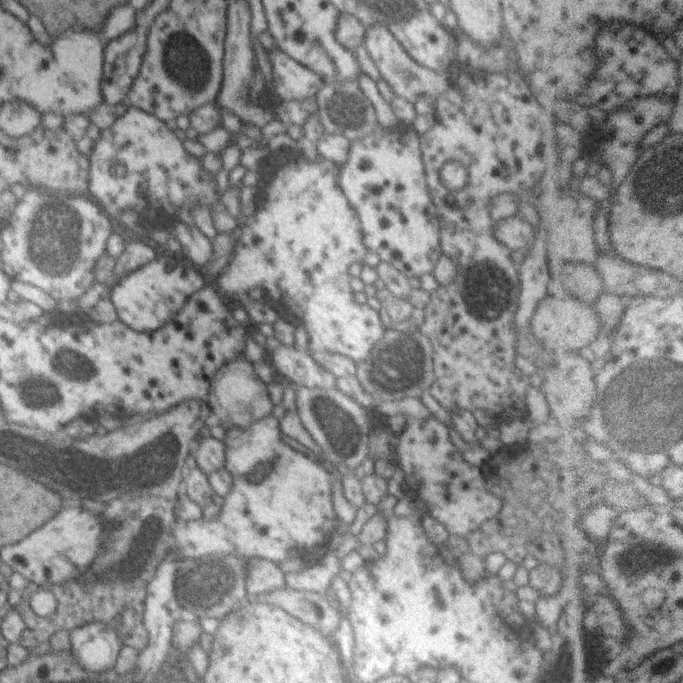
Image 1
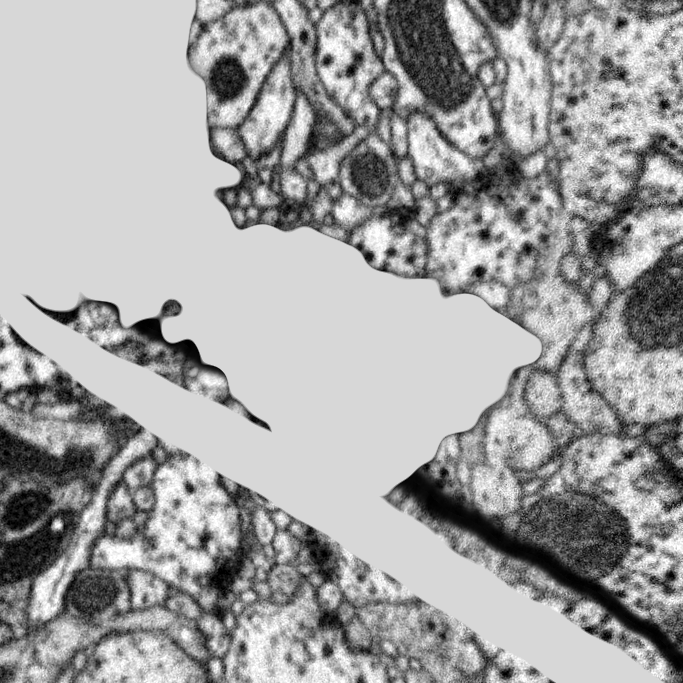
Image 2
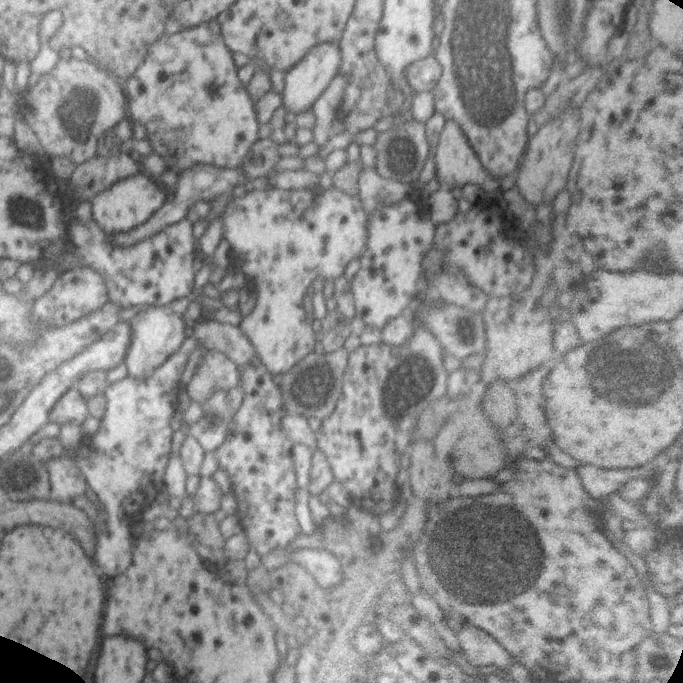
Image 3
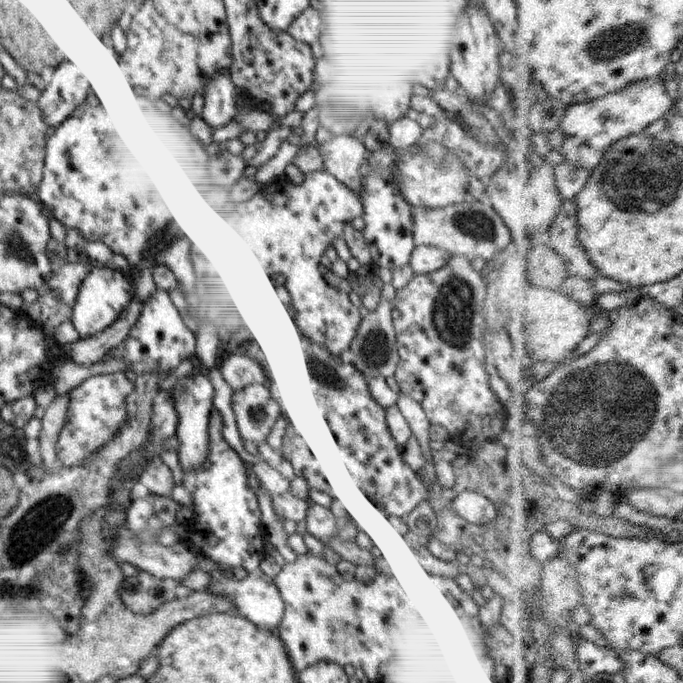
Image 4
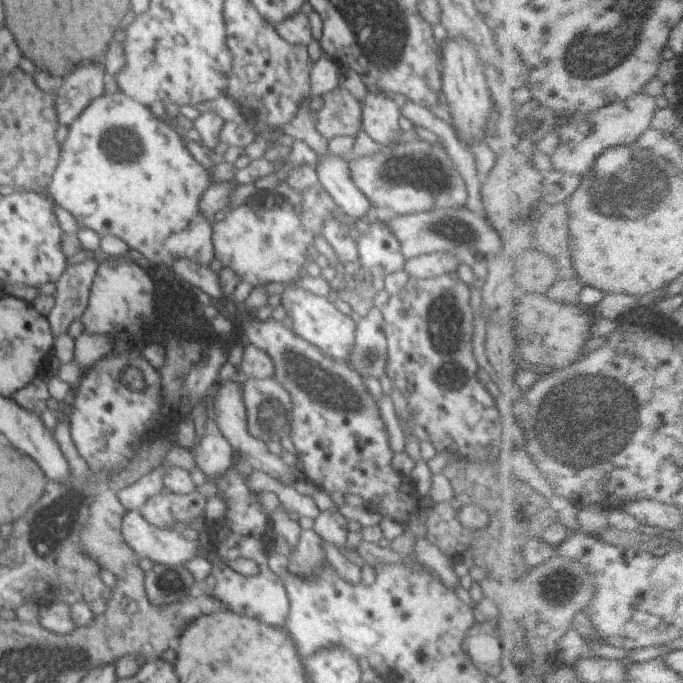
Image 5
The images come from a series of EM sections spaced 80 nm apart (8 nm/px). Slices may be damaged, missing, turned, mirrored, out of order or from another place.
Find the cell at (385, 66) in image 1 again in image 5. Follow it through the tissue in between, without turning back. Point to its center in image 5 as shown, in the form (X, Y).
(380, 116)

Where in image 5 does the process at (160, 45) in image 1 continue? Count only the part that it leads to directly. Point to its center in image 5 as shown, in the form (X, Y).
(177, 53)

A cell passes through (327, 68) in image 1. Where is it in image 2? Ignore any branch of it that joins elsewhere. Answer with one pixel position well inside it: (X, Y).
(346, 62)

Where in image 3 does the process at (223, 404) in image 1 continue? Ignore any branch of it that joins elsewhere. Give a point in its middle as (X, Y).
(158, 333)

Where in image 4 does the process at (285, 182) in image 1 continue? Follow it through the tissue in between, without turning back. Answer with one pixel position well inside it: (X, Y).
(285, 231)

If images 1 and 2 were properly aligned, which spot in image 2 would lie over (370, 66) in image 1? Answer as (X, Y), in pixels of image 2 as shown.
(399, 132)

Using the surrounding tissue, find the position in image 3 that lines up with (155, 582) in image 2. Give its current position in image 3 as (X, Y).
(76, 482)

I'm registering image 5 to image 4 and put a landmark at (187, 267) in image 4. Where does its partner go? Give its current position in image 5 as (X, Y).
(202, 257)

